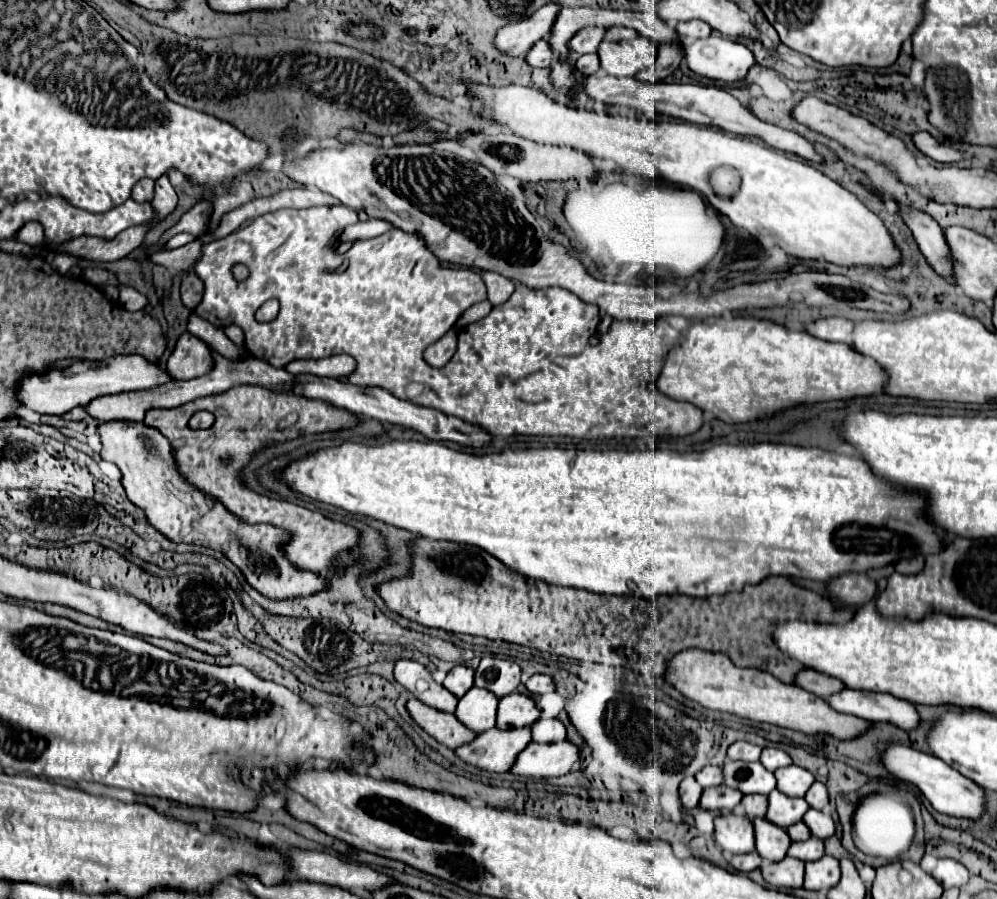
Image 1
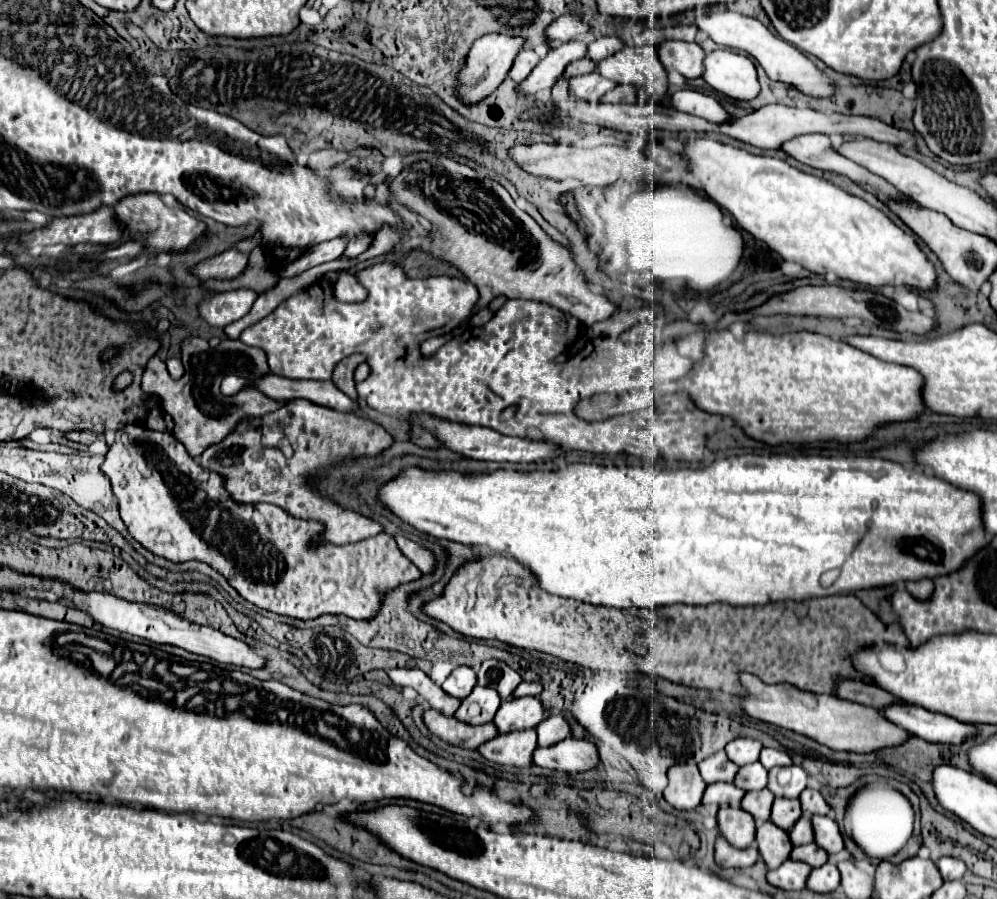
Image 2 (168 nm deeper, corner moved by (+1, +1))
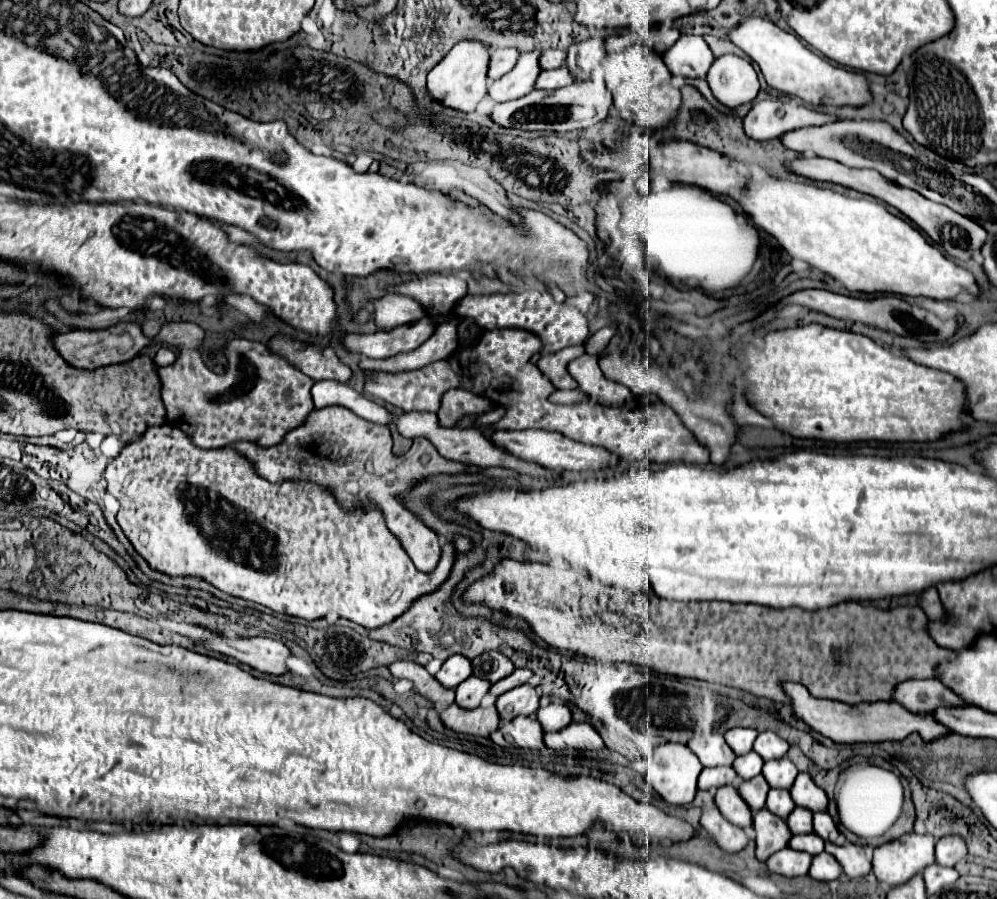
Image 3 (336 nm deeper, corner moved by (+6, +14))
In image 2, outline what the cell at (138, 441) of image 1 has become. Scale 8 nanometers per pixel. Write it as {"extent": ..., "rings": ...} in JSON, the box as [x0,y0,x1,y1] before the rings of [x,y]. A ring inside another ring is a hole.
{"extent":[102,424,422,620],"rings":[[[144,424],[126,426],[116,432],[116,440],[106,454],[102,470],[112,482],[122,522],[130,536],[148,552],[176,564],[190,560],[204,562],[222,574],[244,600],[278,616],[314,620],[324,614],[338,614],[352,620],[372,620],[378,616],[390,590],[422,576],[420,570],[400,554],[396,540],[386,532],[352,546],[336,546],[322,538],[322,522],[294,518],[274,504],[236,502],[224,488],[224,476],[202,468],[170,432],[154,432]]]}

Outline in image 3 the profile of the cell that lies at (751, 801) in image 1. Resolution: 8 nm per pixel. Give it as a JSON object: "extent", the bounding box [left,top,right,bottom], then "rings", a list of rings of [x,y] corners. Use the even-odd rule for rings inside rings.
{"extent":[739,775,769,813],"rings":[[[757,775],[753,779],[747,779],[739,785],[739,795],[743,797],[743,801],[749,805],[749,809],[755,813],[761,807],[765,807],[765,797],[769,791],[769,783],[765,781],[763,775]]]}

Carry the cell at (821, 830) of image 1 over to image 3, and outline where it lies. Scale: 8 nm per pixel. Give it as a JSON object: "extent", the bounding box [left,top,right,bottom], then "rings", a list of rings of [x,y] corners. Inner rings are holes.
{"extent":[813,811,845,845],"rings":[[[819,811],[819,813],[813,813],[813,831],[823,837],[825,841],[831,841],[835,845],[843,845],[845,843],[845,837],[839,833],[837,825],[833,823],[831,815],[827,811]]]}

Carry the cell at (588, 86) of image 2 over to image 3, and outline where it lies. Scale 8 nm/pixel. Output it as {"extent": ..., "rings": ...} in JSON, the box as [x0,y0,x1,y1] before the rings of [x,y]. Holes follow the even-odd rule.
{"extent":[537,67,574,89],"rings":[[[563,67],[559,69],[549,69],[543,71],[537,79],[537,89],[557,89],[557,87],[564,87],[574,83],[574,77],[571,73]]]}

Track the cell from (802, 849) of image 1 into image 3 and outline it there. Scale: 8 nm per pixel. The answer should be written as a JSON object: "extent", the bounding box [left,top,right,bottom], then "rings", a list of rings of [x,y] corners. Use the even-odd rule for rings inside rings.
{"extent":[789,833,825,855],"rings":[[[807,833],[807,835],[793,835],[791,841],[789,841],[789,847],[791,849],[797,849],[797,851],[807,851],[811,855],[817,855],[823,851],[823,845],[825,841],[815,835],[815,833]]]}

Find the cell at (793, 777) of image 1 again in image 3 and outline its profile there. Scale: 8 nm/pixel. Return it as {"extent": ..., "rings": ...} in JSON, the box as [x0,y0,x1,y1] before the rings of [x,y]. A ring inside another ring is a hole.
{"extent":[763,757,797,789],"rings":[[[789,757],[783,759],[771,759],[765,761],[763,765],[763,777],[767,779],[767,783],[775,789],[791,789],[795,777],[797,777],[797,767],[793,765],[793,761]]]}

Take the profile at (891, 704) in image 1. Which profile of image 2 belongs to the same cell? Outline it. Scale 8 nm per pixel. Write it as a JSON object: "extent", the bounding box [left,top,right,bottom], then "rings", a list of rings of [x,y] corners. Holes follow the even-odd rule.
{"extent":[880,706,976,744],"rings":[[[888,706],[888,710],[880,710],[890,722],[902,726],[910,734],[938,744],[964,744],[976,736],[974,724],[958,722],[946,714],[928,712],[920,706]]]}

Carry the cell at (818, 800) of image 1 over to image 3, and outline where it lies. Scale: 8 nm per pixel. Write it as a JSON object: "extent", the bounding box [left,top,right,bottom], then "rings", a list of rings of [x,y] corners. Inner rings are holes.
{"extent":[791,773,827,811],"rings":[[[799,773],[793,787],[791,787],[791,797],[795,805],[807,807],[811,811],[825,811],[827,809],[827,795],[823,789],[819,789],[809,773]]]}

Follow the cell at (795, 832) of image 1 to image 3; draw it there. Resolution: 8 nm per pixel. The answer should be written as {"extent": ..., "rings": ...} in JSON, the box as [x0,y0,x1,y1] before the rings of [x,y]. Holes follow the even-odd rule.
{"extent":[787,807,813,835],"rings":[[[795,807],[793,813],[787,817],[787,825],[793,835],[797,833],[813,833],[813,813],[803,807]]]}

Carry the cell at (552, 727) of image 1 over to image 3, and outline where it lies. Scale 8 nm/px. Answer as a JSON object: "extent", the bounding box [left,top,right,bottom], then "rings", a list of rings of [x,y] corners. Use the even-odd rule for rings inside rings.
{"extent":[535,703,571,731],"rings":[[[549,703],[547,707],[541,707],[535,715],[537,715],[543,731],[559,731],[571,723],[571,711],[567,705]]]}

